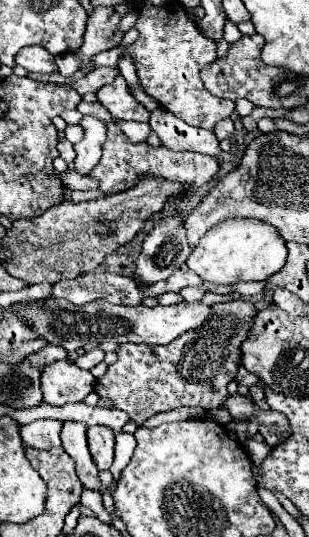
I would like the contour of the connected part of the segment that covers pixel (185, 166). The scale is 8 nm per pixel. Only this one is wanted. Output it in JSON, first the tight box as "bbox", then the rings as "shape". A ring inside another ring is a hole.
{"bbox":[91,121,219,195],"shape":[[[113,121],[113,123],[107,123],[107,141],[103,145],[103,157],[99,165],[91,171],[91,177],[99,179],[99,189],[111,195],[111,193],[131,189],[135,185],[135,177],[141,177],[141,175],[143,177],[157,175],[157,177],[165,177],[171,181],[181,181],[189,185],[187,191],[195,191],[203,187],[207,181],[211,181],[211,177],[217,171],[219,171],[219,163],[215,157],[209,157],[209,155],[191,153],[191,151],[175,153],[175,151],[169,151],[167,147],[149,147],[147,143],[133,145]]]}

